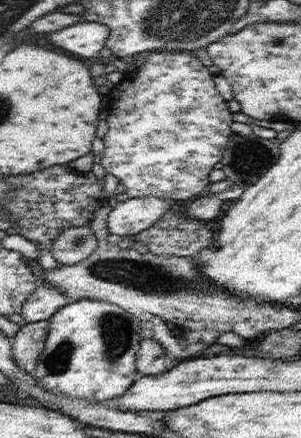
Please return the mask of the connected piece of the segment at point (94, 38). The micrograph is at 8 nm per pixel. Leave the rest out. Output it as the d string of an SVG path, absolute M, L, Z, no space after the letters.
M83 22L51 34L49 40L67 52L79 54L83 58L93 58L106 46L109 35L107 26L97 22Z

